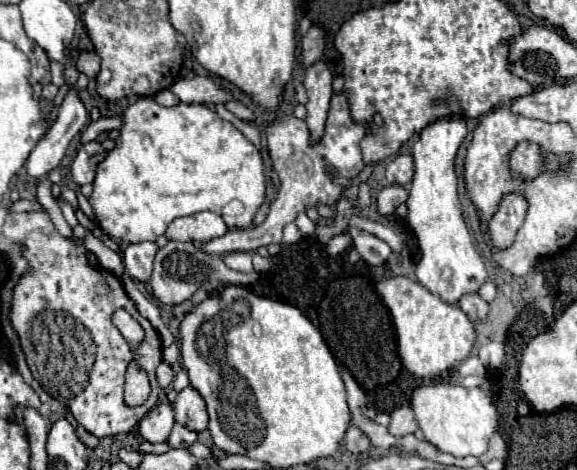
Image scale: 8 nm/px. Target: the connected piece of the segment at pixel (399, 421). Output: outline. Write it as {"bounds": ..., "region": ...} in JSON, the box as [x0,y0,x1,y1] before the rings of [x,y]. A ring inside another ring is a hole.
{"bounds":[388,407,416,437],"region":[[[398,407],[392,411],[392,421],[388,425],[388,433],[394,437],[404,437],[414,433],[416,427],[416,417],[412,415],[410,407]]]}

